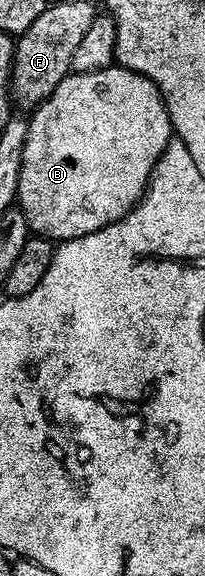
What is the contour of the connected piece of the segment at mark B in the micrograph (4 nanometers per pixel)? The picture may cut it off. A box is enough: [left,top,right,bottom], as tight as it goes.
[17,65,173,241]

